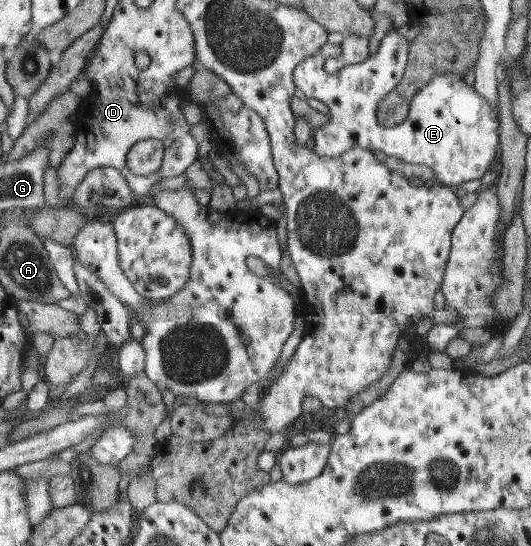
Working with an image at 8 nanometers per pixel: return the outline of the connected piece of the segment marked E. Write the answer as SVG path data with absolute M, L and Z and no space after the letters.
M395 30L382 40L380 49L374 55L369 55L363 62L345 65L334 74L329 74L325 70L325 60L335 58L340 51L340 47L335 43L327 42L317 54L307 57L302 63L299 63L299 66L294 70L295 84L306 98L318 99L325 103L330 115L329 122L321 125L315 131L312 148L317 154L331 158L336 158L335 152L339 157L354 146L369 150L381 150L386 156L400 158L406 166L424 164L430 167L438 176L440 184L452 187L457 187L461 182L483 178L500 156L502 142L500 119L498 119L496 111L491 108L491 104L487 102L487 98L481 96L482 94L477 92L474 85L467 85L459 72L455 72L455 74L444 72L431 78L412 97L407 116L402 122L393 127L379 125L377 108L379 108L381 100L401 82L405 66L407 66L409 50L411 50L410 41Z

